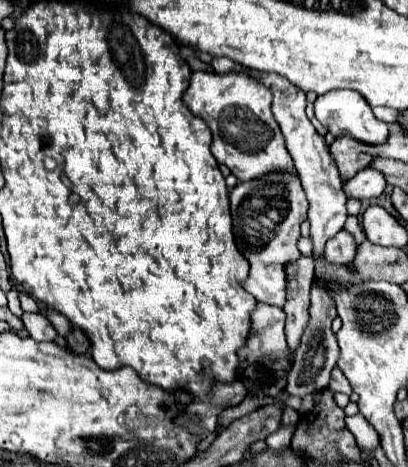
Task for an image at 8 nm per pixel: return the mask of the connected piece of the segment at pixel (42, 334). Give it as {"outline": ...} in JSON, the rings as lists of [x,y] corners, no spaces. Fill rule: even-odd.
{"outline":[[[23,313],[21,321],[25,323],[25,329],[29,331],[29,335],[33,339],[37,339],[37,341],[55,341],[57,339],[57,331],[47,321],[47,317],[43,317],[39,313]]]}

